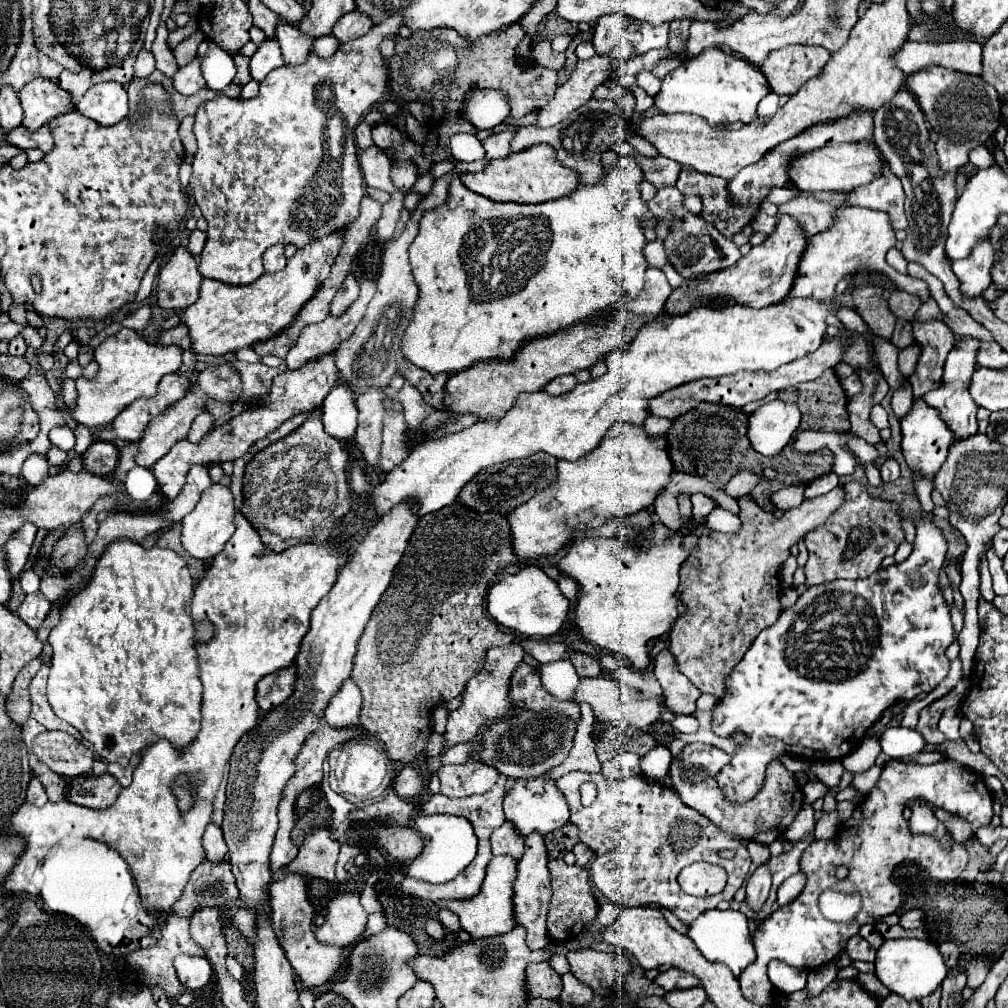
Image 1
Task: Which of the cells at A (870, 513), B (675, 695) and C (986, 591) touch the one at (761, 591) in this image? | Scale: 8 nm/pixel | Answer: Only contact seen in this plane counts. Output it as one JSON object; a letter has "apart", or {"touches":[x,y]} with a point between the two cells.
{"A":{"touches":[830,514]},"B":{"touches":[681,672]},"C":"apart"}

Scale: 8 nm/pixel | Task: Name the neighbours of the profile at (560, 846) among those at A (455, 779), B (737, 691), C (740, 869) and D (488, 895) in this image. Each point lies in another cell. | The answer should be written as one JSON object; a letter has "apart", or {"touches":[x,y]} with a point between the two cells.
{"A":"apart","B":"apart","C":{"touches":[577,829]},"D":"apart"}

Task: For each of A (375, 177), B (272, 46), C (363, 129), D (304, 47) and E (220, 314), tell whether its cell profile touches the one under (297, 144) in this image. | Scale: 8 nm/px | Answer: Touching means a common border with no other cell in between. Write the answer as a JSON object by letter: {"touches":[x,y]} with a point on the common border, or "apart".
{"A":{"touches":[361,169]},"B":{"touches":[271,70]},"C":{"touches":[354,136]},"D":{"touches":[299,63]},"E":{"touches":[230,284]}}

